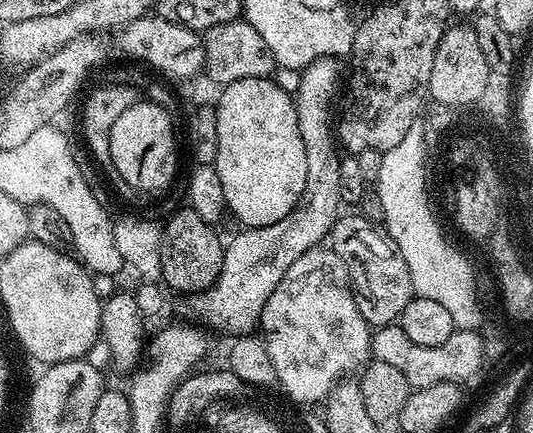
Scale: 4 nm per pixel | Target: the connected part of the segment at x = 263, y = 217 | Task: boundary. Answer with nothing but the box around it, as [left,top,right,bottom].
[214,77,306,228]

